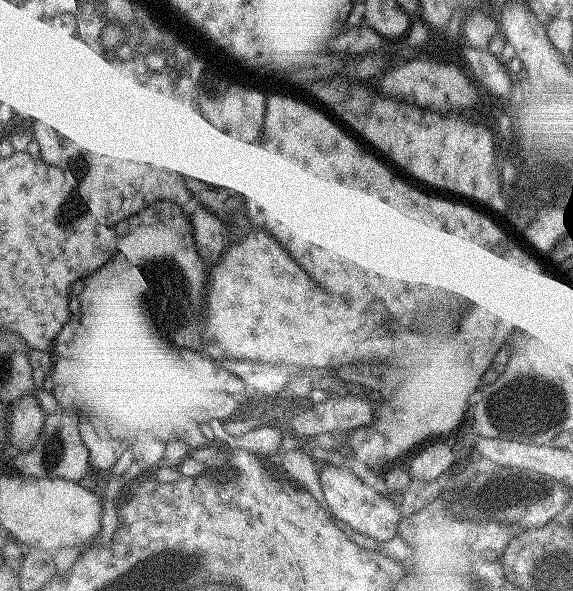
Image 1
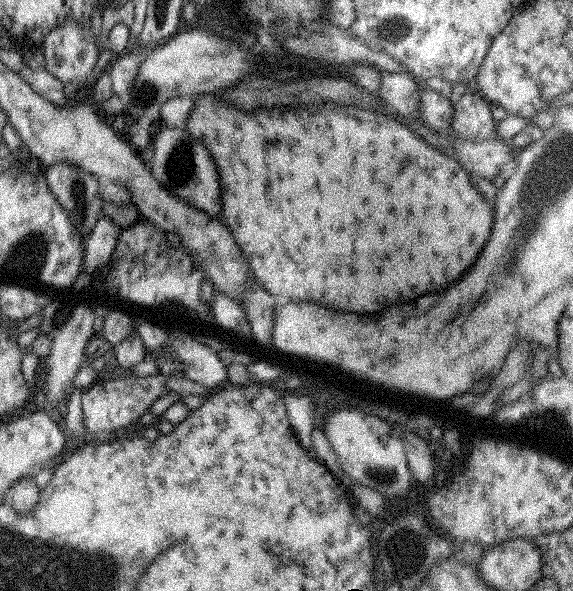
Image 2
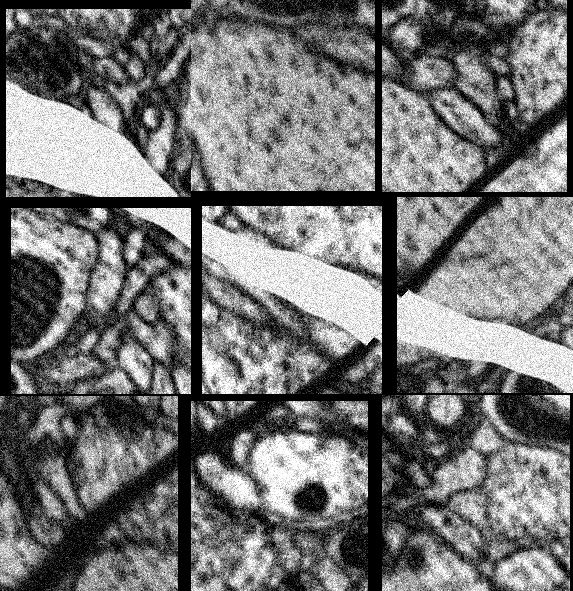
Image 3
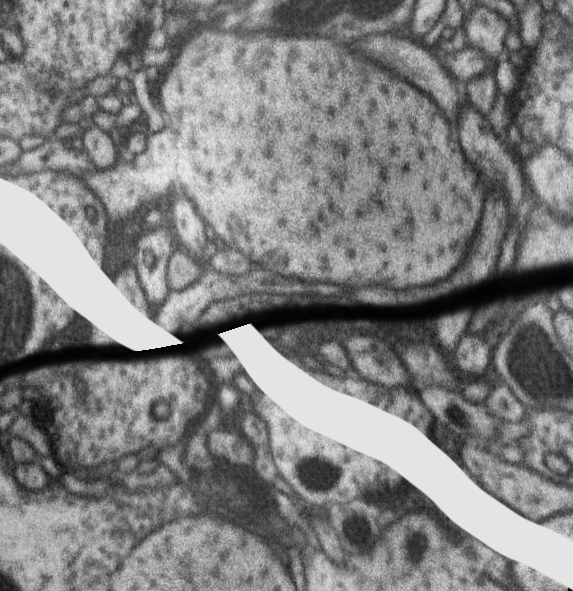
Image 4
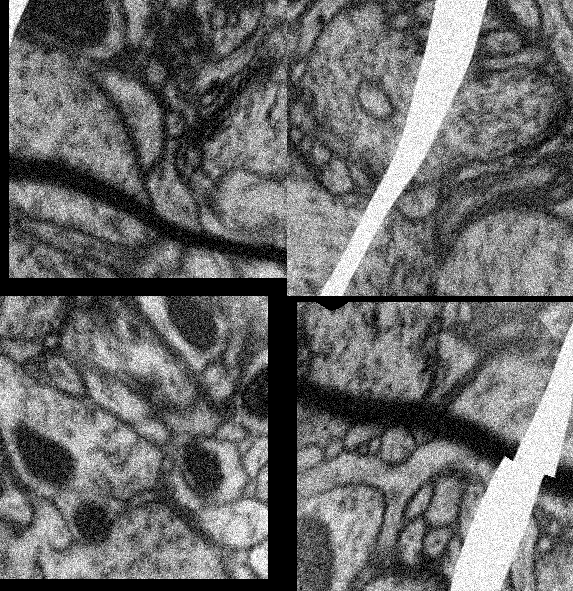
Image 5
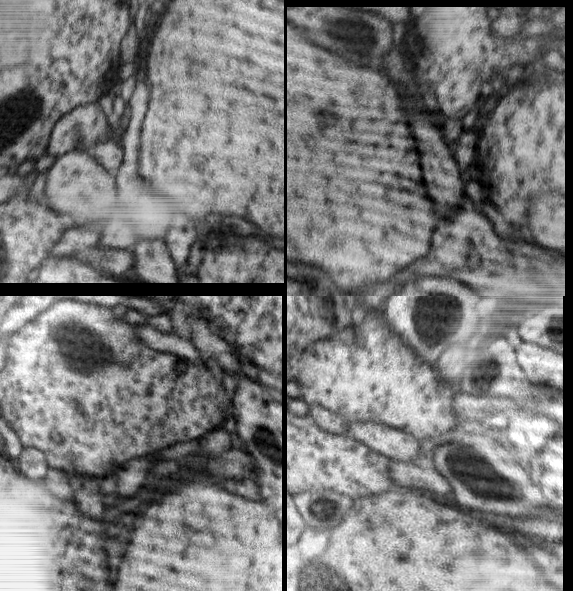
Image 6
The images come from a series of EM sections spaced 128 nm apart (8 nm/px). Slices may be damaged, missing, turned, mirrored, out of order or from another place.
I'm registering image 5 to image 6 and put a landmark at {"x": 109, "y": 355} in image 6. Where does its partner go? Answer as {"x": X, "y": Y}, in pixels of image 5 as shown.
{"x": 394, "y": 35}

